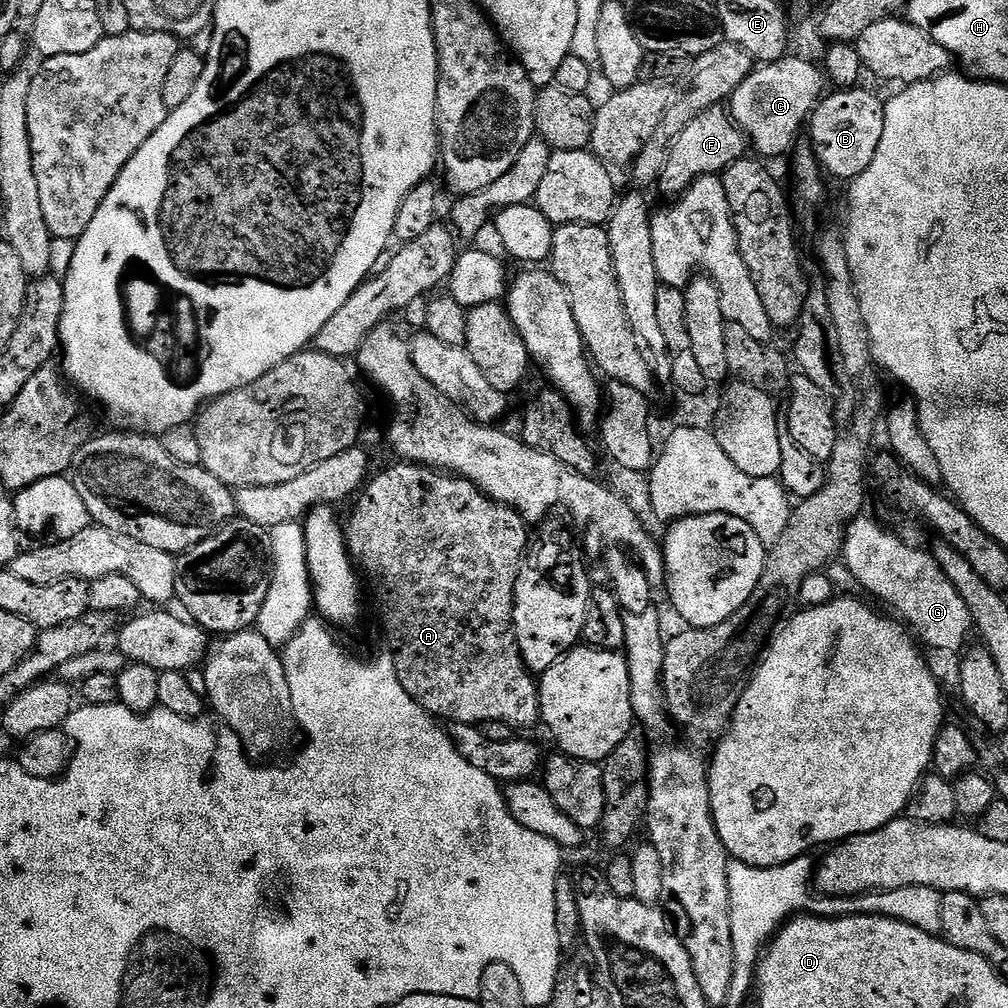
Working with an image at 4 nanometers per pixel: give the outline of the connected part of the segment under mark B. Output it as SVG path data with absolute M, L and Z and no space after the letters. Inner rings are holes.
M863 88L837 89L834 94L825 95L808 119L808 138L821 168L829 177L842 178L844 182L854 180L870 166L885 129L883 99Z

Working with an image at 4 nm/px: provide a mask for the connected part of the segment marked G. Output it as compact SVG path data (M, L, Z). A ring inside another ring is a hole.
M867 516L855 518L845 528L842 561L856 576L861 589L896 609L896 614L914 629L925 647L958 651L974 630L970 610L958 590L927 549L920 550L904 542Z

